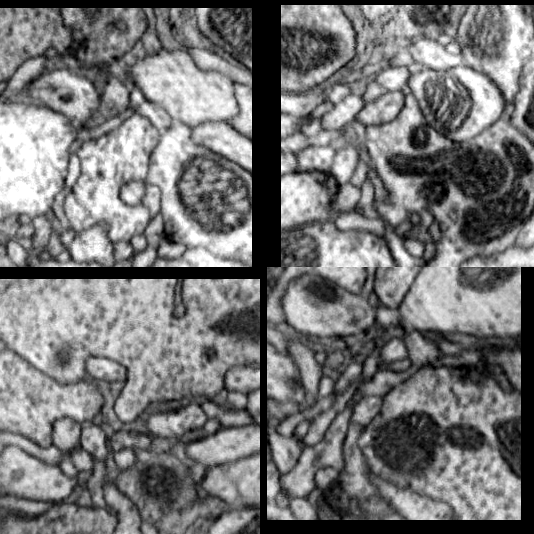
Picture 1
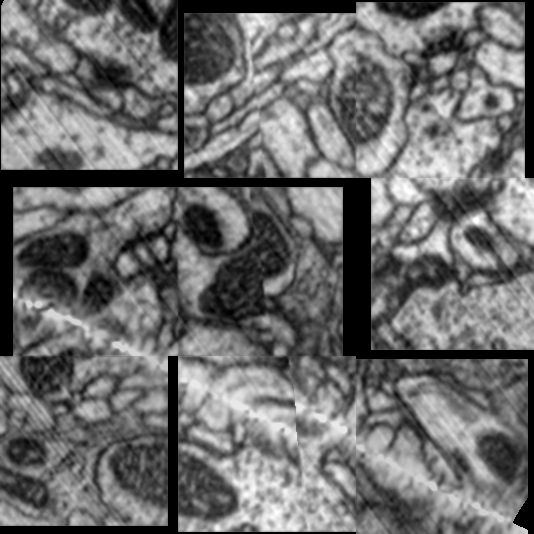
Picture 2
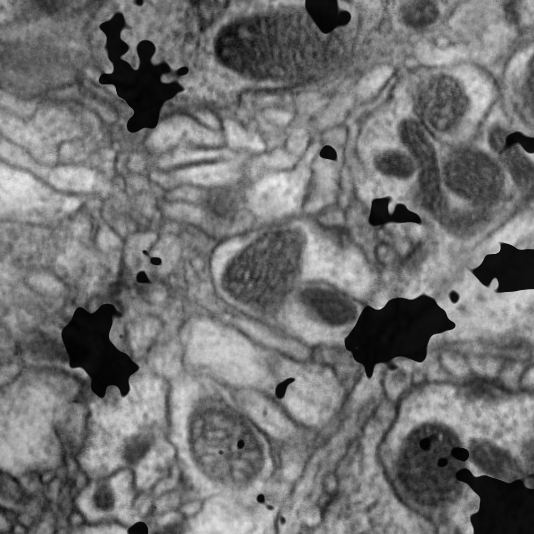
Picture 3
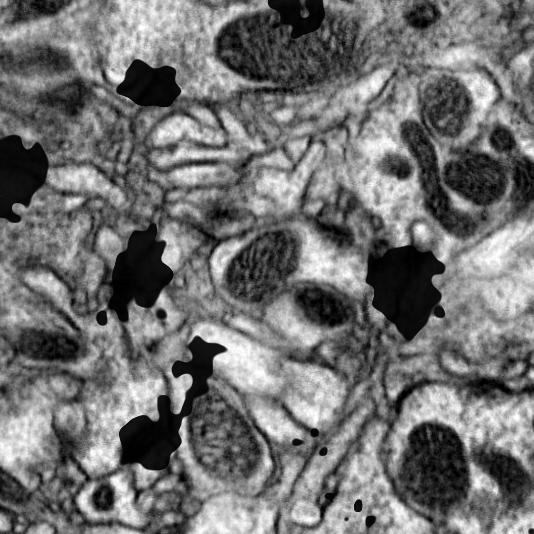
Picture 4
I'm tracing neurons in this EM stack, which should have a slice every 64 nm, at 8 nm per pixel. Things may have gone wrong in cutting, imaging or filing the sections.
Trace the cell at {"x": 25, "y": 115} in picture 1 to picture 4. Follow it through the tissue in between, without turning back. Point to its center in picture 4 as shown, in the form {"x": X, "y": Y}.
{"x": 13, "y": 430}

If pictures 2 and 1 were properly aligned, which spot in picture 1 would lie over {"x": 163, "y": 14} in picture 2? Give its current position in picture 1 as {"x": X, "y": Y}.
{"x": 447, "y": 447}

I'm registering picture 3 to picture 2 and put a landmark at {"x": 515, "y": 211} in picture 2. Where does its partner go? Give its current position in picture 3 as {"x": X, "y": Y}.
{"x": 55, "y": 393}

